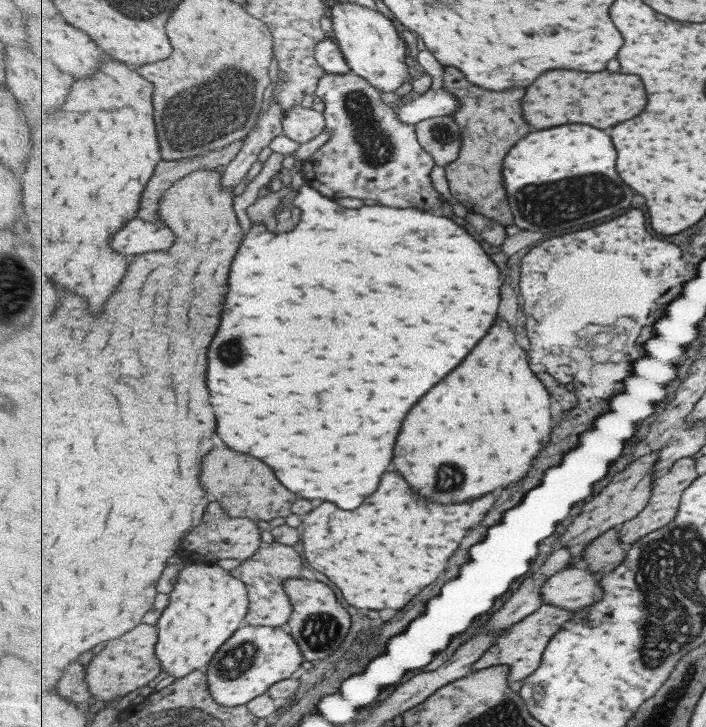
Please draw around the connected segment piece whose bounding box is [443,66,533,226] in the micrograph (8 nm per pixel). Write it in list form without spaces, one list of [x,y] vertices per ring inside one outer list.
[[[449,66],[443,76],[443,86],[461,101],[461,108],[453,114],[455,121],[461,125],[461,154],[454,163],[445,167],[453,196],[458,197],[459,202],[471,213],[490,217],[505,226],[515,225],[514,212],[503,184],[503,164],[513,146],[529,132],[533,132],[533,126],[525,120],[521,106],[525,88],[513,88],[511,92],[483,90],[467,82],[461,70]]]

